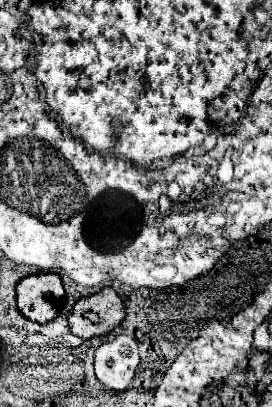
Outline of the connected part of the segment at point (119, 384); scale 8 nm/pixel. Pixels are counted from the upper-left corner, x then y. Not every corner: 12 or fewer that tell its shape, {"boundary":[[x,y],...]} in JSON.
{"boundary":[[128,335],[102,343],[96,377],[114,391],[130,385],[138,343]]}

